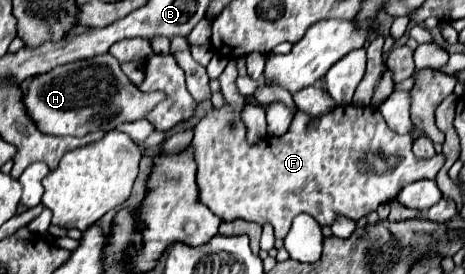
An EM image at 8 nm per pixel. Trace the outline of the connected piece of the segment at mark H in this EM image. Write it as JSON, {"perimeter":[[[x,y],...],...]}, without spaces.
{"perimeter":[[[105,53],[91,59],[67,63],[51,69],[45,75],[33,77],[23,91],[23,107],[35,127],[47,135],[83,137],[93,131],[113,131],[117,125],[135,121],[147,115],[163,99],[159,93],[141,93],[121,71],[119,61]]]}

